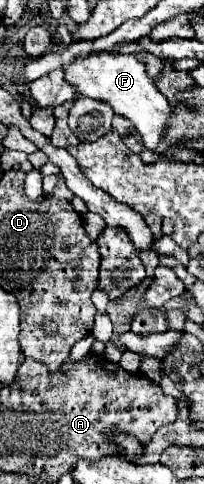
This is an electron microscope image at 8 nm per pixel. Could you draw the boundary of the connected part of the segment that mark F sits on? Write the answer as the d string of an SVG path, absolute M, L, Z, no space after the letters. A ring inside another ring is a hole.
M96 52L84 60L76 60L64 66L64 74L66 80L80 90L82 96L106 102L108 106L112 106L114 114L128 118L142 136L142 142L148 150L158 148L160 140L166 136L168 120L172 116L172 106L164 98L164 94L156 88L156 84L150 82L150 78L146 76L146 68L136 54Z

